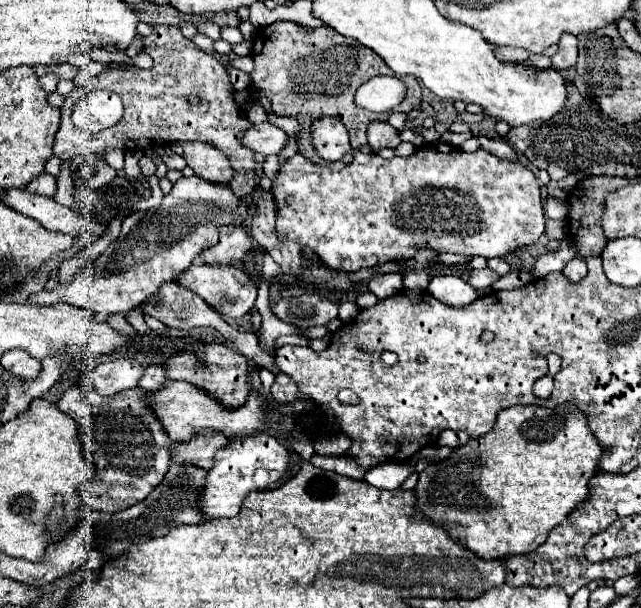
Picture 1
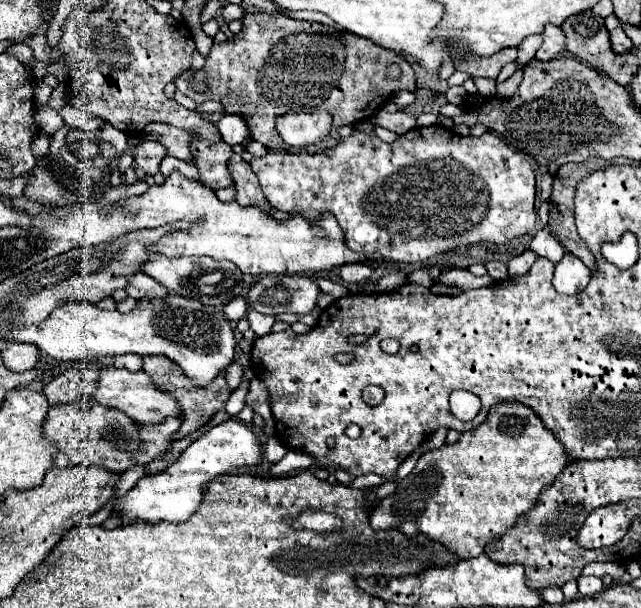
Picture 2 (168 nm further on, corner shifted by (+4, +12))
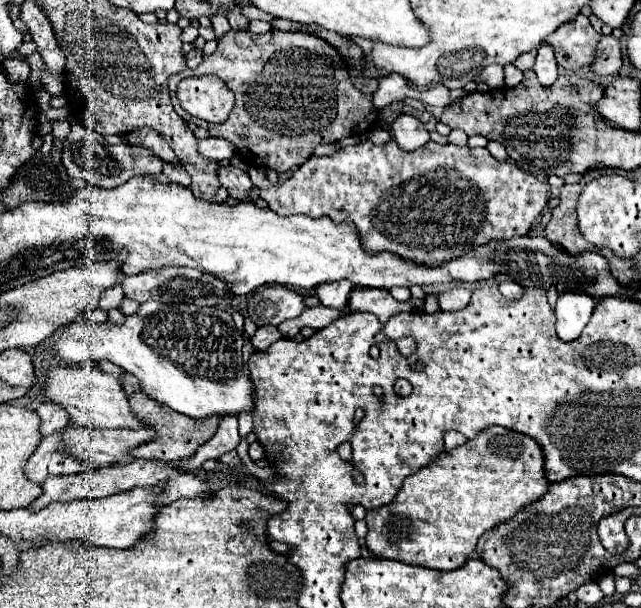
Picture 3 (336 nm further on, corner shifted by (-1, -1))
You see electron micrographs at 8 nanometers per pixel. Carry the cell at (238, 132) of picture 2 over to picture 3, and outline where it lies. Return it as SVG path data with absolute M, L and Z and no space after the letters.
M205 138L205 140L199 140L199 154L207 160L223 160L223 158L233 158L235 154L235 148L223 140L223 138Z

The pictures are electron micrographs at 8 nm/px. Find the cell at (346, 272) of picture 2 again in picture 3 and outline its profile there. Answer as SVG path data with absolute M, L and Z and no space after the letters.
M339 280L339 282L325 282L325 286L319 286L315 290L315 296L319 298L319 302L323 306L329 306L329 308L337 308L341 310L347 300L349 300L349 294L353 290L353 284L349 280Z

